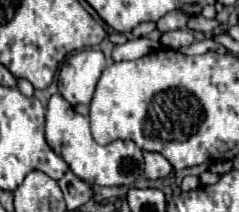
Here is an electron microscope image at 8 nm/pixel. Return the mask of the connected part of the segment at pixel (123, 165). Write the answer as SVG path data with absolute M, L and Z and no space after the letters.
M54 94L46 106L46 142L50 148L60 154L70 170L84 182L96 184L96 186L132 186L138 176L142 174L142 162L132 164L128 158L134 158L134 152L138 150L132 140L114 140L106 146L100 146L94 142L90 134L88 118L74 112L74 108L60 96Z

